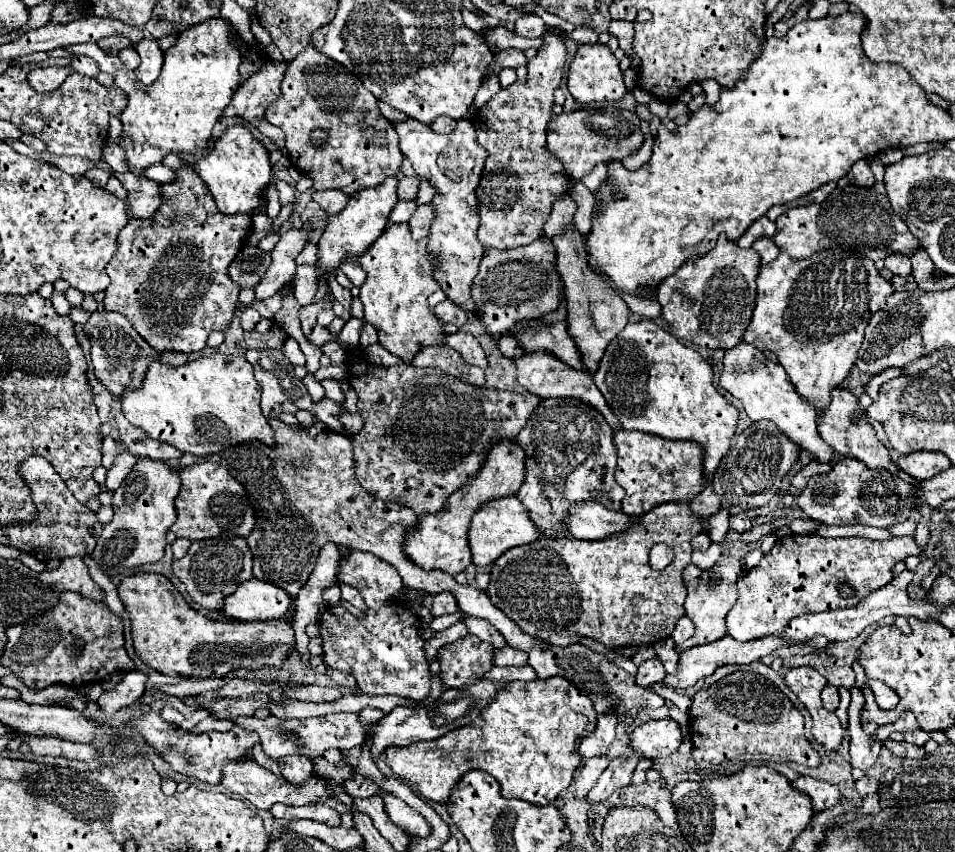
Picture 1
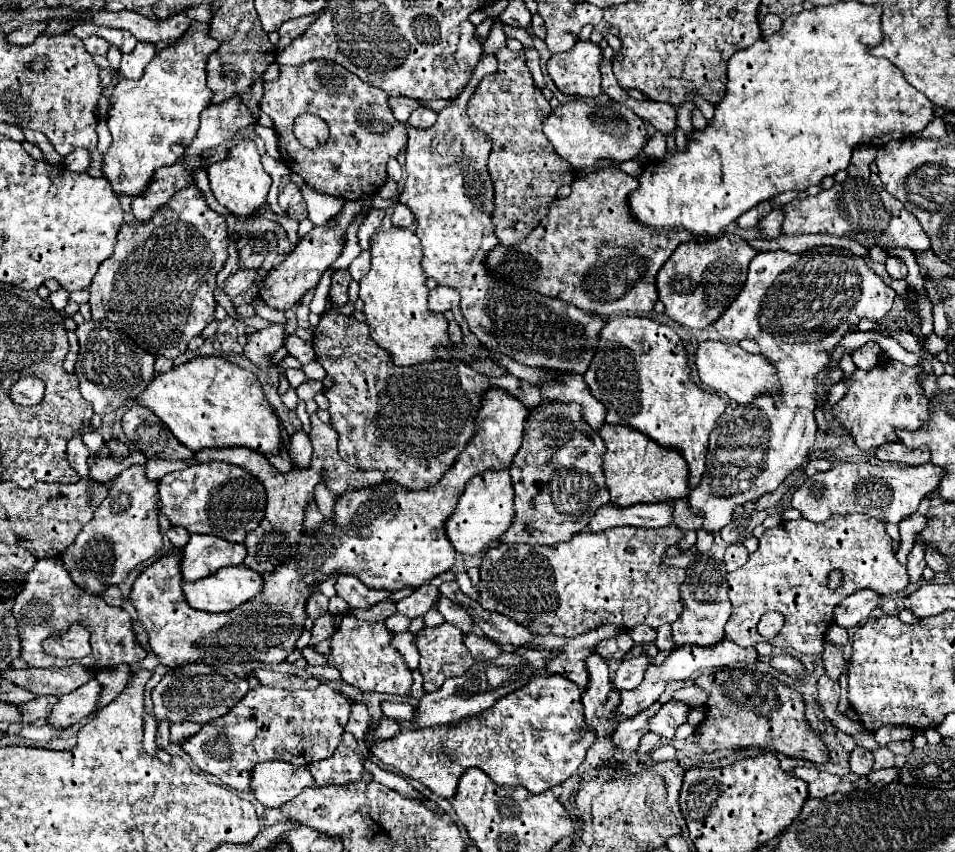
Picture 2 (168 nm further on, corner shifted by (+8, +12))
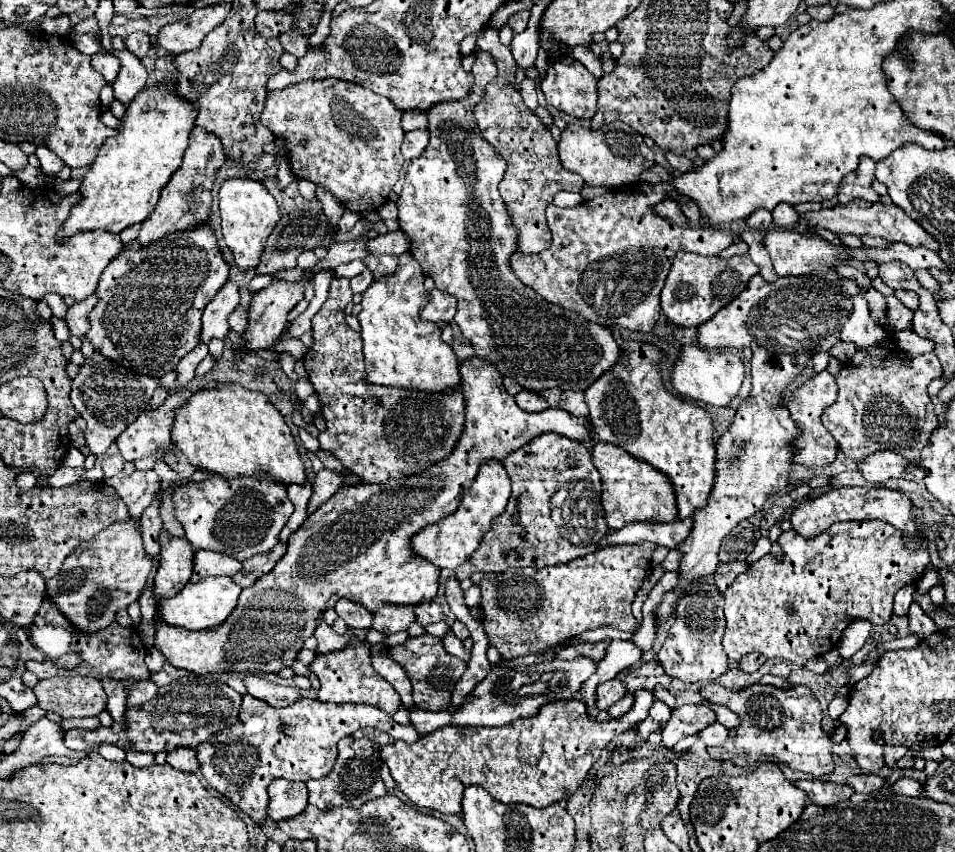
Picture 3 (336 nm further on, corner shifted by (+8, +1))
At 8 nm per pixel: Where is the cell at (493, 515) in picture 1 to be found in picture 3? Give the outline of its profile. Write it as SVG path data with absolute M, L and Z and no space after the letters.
M496 460L486 462L480 468L468 494L462 498L458 510L452 516L442 518L438 524L422 528L412 538L414 552L418 552L422 558L428 558L438 568L452 568L452 570L458 568L460 564L470 560L474 550L480 546L484 534L490 530L492 520L506 510L508 500L510 500L510 478L506 476L502 462L496 462Z

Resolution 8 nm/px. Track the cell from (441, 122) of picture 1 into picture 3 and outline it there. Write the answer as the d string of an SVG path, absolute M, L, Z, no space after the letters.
M412 130L404 134L402 154L406 160L412 160L418 158L426 146L428 146L428 130Z

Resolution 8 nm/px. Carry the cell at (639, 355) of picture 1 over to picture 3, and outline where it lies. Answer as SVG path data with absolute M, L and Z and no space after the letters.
M622 338L622 350L618 362L606 370L584 394L586 394L586 404L590 408L590 420L594 426L594 434L602 442L616 444L624 448L628 454L648 462L650 466L658 468L664 472L676 490L676 502L678 502L678 518L688 518L692 512L700 506L706 504L708 494L714 484L714 460L716 460L716 450L714 450L714 428L712 428L712 418L710 414L696 404L684 402L680 396L672 394L666 390L662 376L660 376L660 364L666 358L666 354L648 342L636 342L630 338Z

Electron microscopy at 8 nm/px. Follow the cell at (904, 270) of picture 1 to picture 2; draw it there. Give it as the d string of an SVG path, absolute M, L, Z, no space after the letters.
M896 257L886 259L886 271L892 279L904 279L906 277L906 265L902 259L896 259Z

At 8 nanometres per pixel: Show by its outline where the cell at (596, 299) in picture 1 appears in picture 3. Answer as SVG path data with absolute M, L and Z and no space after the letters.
M558 192L554 196L554 204L556 206L576 206L580 202L582 202L580 194L572 194L572 192Z

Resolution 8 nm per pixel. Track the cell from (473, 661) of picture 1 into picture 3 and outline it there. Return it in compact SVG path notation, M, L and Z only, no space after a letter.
M424 634L418 638L408 638L404 644L392 646L388 650L390 650L390 656L394 656L394 660L398 660L398 664L402 664L402 668L406 668L406 674L412 680L416 708L440 712L452 704L452 692L454 692L456 682L462 678L462 674L466 670L466 662L448 654L440 638L436 638L432 634Z

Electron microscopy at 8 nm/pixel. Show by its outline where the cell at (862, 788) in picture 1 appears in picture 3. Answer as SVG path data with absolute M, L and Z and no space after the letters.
M900 778L890 786L890 790L894 794L904 794L904 796L918 796L918 794L922 796L922 784L912 778Z

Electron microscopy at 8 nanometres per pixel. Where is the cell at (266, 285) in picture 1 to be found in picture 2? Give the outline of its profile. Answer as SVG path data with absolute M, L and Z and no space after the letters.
M239 269L222 283L222 291L230 297L246 293L254 285L256 277L258 277L258 273L254 269Z

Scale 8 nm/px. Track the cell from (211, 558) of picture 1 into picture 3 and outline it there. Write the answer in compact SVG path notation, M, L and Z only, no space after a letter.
M196 550L194 552L194 572L190 582L200 582L206 576L234 576L242 570L242 562L238 562L232 556L220 554L220 552L208 552L208 550Z

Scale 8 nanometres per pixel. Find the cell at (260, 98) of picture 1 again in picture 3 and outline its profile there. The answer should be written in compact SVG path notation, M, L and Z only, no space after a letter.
M196 126L190 134L190 146L184 154L182 168L170 178L170 182L162 190L162 196L160 196L154 212L142 222L142 228L138 232L140 246L146 246L154 240L160 240L162 236L166 236L170 232L186 230L186 228L192 228L198 222L208 220L210 202L212 202L210 190L212 190L214 174L222 166L222 162L224 162L222 140L216 134L210 134L206 128Z

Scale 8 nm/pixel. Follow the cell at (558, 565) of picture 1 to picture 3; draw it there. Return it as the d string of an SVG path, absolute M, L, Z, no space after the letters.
M624 544L624 546L606 546L592 554L570 560L568 564L554 564L546 568L508 568L506 572L488 572L480 582L482 590L482 624L488 634L488 640L498 648L504 660L536 654L546 648L556 646L572 636L582 634L584 630L594 630L600 626L612 626L624 632L636 632L640 628L638 620L630 612L636 592L640 590L644 576L650 568L652 554L656 544Z

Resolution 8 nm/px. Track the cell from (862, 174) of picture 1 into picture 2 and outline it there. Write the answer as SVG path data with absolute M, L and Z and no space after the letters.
M858 147L854 149L850 167L848 167L848 175L850 177L860 177L860 179L868 179L870 177L870 163L876 159L876 149L874 147Z

